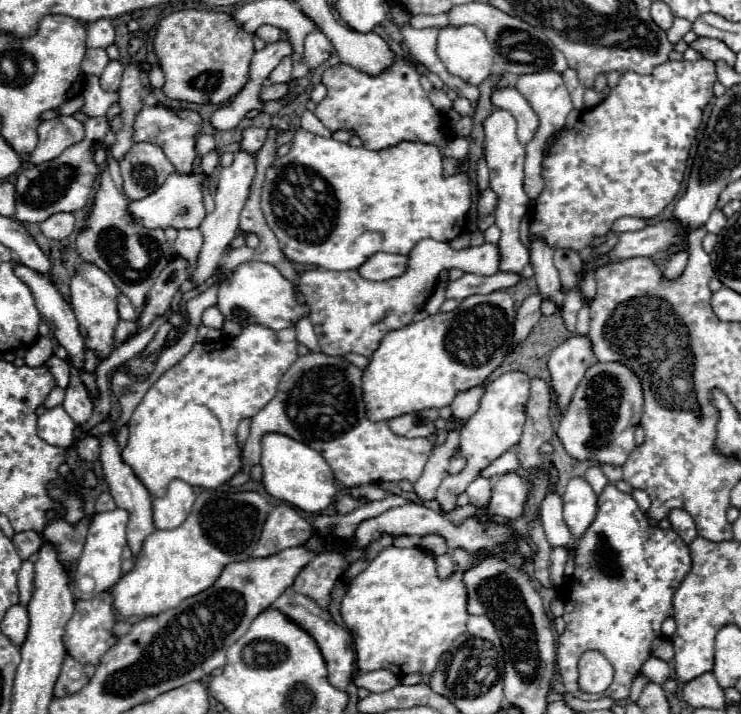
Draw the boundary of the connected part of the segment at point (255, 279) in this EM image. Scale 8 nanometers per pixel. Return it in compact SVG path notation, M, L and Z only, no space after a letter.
M245 262L239 264L229 278L225 278L219 284L219 296L217 296L217 308L227 320L243 324L267 324L267 328L283 330L293 326L299 316L305 316L309 308L305 304L299 304L295 300L293 284L271 264L263 262Z

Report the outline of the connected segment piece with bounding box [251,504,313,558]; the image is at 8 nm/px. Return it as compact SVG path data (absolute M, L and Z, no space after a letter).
M279 504L269 516L261 532L261 540L253 550L253 558L273 556L291 546L303 546L311 538L311 524L299 516L289 504Z

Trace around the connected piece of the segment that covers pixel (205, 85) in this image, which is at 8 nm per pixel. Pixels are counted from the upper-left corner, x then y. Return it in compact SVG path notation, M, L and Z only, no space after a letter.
M181 10L165 16L157 26L153 50L165 74L161 90L167 98L215 106L241 92L249 80L249 62L255 54L249 32L243 32L229 14L207 10Z

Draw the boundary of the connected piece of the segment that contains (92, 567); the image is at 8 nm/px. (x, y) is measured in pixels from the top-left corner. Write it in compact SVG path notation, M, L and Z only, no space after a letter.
M115 508L111 512L99 512L93 516L93 520L89 524L87 538L85 538L83 554L77 560L77 570L75 570L75 579L72 585L76 600L93 598L99 592L105 592L111 586L115 586L117 580L121 578L121 552L127 544L127 540L125 540L127 520L129 520L129 512L123 508Z

